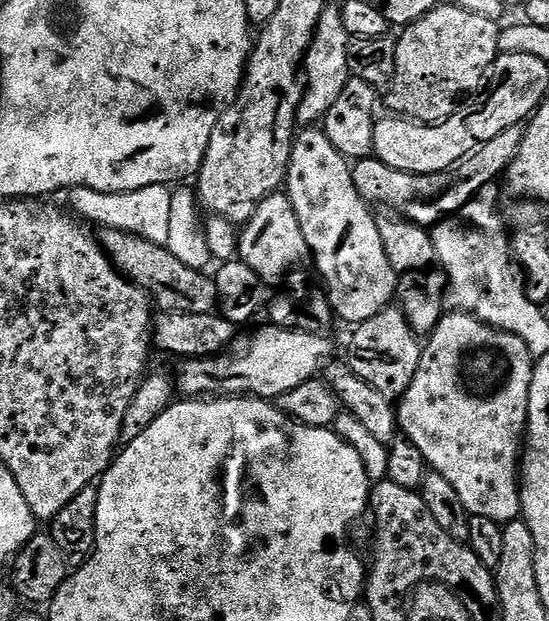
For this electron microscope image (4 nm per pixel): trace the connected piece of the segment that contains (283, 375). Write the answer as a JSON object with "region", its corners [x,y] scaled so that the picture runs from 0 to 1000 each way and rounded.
{"region":[[[483,523],[461,539],[439,538],[413,565],[403,565],[399,572],[388,572],[383,578],[341,580],[328,605],[319,605],[317,617],[335,639],[464,639],[475,646],[503,646],[512,636],[528,633],[528,626],[543,626],[543,620],[585,602],[583,589],[605,565],[603,549],[587,541],[565,533],[523,533],[517,527]]]}

